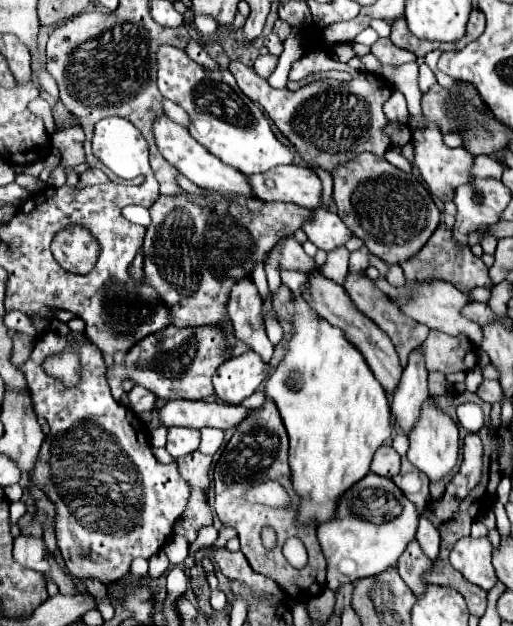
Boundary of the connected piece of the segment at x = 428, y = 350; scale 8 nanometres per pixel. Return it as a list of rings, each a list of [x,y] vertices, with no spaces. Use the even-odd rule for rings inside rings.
[[[429,331],[429,337],[419,347],[427,371],[471,371],[477,365],[475,347],[465,335],[447,335]]]

